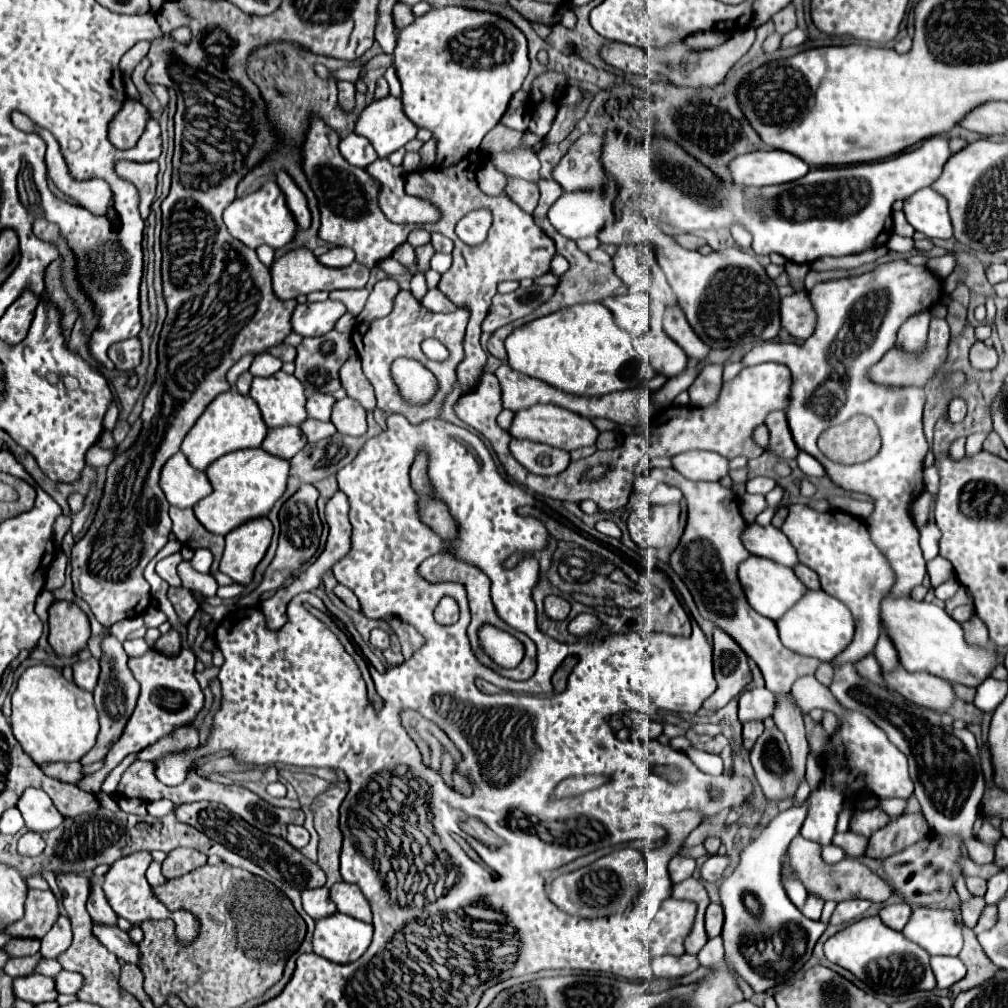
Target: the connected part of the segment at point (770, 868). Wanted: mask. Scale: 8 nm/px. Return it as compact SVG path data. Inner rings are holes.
M801 802L797 806L791 806L789 810L777 814L775 820L771 820L771 824L767 828L763 828L763 832L759 834L759 838L755 838L749 846L745 846L745 850L741 852L741 862L735 868L735 872L731 876L727 876L721 882L719 894L721 894L721 906L725 910L725 924L723 924L723 940L725 940L725 958L731 964L731 968L755 990L755 992L765 992L781 982L773 982L773 980L787 980L793 978L795 972L799 972L803 968L803 964L811 958L813 954L813 946L819 940L819 936L825 932L825 924L823 922L813 922L809 918L805 918L803 914L799 914L799 910L793 906L793 902L787 898L785 888L781 884L781 862L783 856L787 852L789 842L799 834L803 820L807 816L807 802ZM745 894L753 894L759 902L761 902L761 912L759 916L753 916L745 904L743 904L743 896ZM751 938L771 938L773 942L779 940L779 950L777 952L777 962L767 966L769 974L761 974L757 972L749 960L743 956L743 944Z

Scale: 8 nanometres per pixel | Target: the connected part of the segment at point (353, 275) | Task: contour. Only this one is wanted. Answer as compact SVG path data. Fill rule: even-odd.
M309 248L289 250L279 260L275 260L273 266L271 266L273 292L281 300L297 298L299 294L309 294L309 292L315 292L315 290L331 292L331 290L341 290L341 288L363 288L369 280L369 272L371 270L367 266L359 264L359 262L351 262L345 268L327 268L327 266L319 264L319 260L313 256L313 252Z

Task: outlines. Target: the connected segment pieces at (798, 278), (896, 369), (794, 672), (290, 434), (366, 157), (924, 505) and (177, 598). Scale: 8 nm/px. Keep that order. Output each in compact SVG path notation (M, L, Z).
M787 262L787 264L785 264L785 270L787 270L787 274L791 276L793 288L795 288L795 290L803 290L803 276L809 272L809 266L799 266L799 264L795 264L795 262Z
M933 318L929 325L929 338L927 338L927 346L923 350L919 350L919 354L899 354L899 350L891 348L885 358L871 368L871 378L879 384L887 384L887 386L909 386L909 384L917 384L917 386L925 386L943 366L945 358L947 358L947 346L949 346L949 324L943 318Z
M653 468L651 476L657 482L679 488L687 502L687 526L677 548L669 556L669 566L687 584L699 614L727 632L743 648L743 652L755 660L765 678L765 688L773 694L787 694L797 678L815 674L821 660L787 650L779 640L775 622L757 614L741 590L737 566L749 558L749 552L741 544L745 520L739 512L739 498L731 492L731 488L723 488L719 482L693 482L671 468Z
M281 426L281 428L269 428L261 448L273 456L291 460L305 444L307 438L299 430L299 426Z
M349 134L347 138L343 138L339 142L339 152L351 166L357 168L365 168L367 164L377 160L377 154L373 146L367 142L367 138L361 138L357 134Z
M923 492L923 494L911 504L911 514L913 514L913 520L915 520L915 526L917 526L917 528L921 528L921 526L927 522L931 502L933 502L933 494Z
M169 588L167 598L173 604L177 616L183 620L183 624L187 624L193 618L193 614L199 610L197 600L193 598L191 590L187 590L187 588Z

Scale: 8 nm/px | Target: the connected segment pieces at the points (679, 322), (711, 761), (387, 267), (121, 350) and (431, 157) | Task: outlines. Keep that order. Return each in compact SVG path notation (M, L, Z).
M675 304L675 306L667 306L665 308L665 316L663 316L663 330L667 332L669 338L673 338L689 358L695 360L703 360L709 354L709 346L703 344L699 340L699 336L691 330L683 310Z
M689 748L687 756L691 758L691 762L701 772L707 772L707 774L713 774L713 776L719 776L723 772L723 760L717 754L709 754L709 752L701 752L701 750Z
M385 258L377 264L377 268L381 268L387 276L397 276L397 274L407 274L405 266L401 266L395 258Z
M131 338L131 340L123 340L119 344L113 344L109 348L109 358L111 358L111 362L115 364L117 370L121 370L121 372L133 370L141 362L141 342L139 342L139 338Z
M433 138L421 146L419 154L421 154L421 166L423 166L423 168L433 166L433 162L435 162L435 152L437 152L437 150L435 150L435 140L433 140Z

